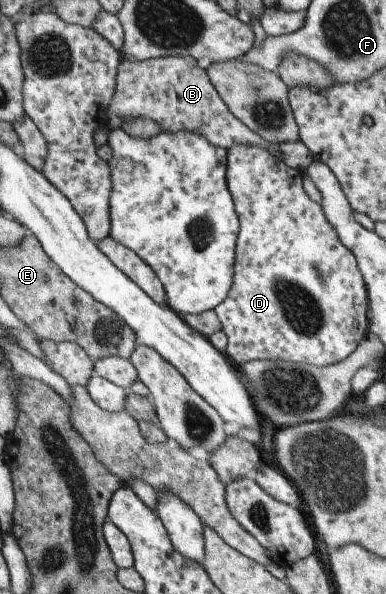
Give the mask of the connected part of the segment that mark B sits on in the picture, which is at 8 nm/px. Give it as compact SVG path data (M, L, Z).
M163 56L160 58L151 58L132 62L121 57L119 65L116 67L116 86L111 101L108 103L108 121L106 126L108 129L119 128L123 118L129 117L147 117L160 125L160 131L176 132L179 130L191 130L208 141L212 146L227 151L234 143L242 143L245 145L256 145L265 148L276 158L281 158L285 165L295 168L300 172L305 171L306 167L311 163L312 152L303 145L299 140L295 143L286 144L270 144L261 139L256 133L248 130L223 103L220 95L215 91L213 84L209 81L208 75L204 69L197 67L196 60L189 56Z

